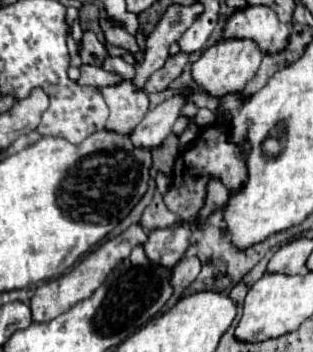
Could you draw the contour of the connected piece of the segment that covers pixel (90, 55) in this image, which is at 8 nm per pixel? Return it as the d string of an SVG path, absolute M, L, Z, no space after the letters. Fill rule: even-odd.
M91 30L83 32L81 58L83 58L83 64L93 64L93 66L101 66L103 58L107 58L105 46L95 38L95 34Z

